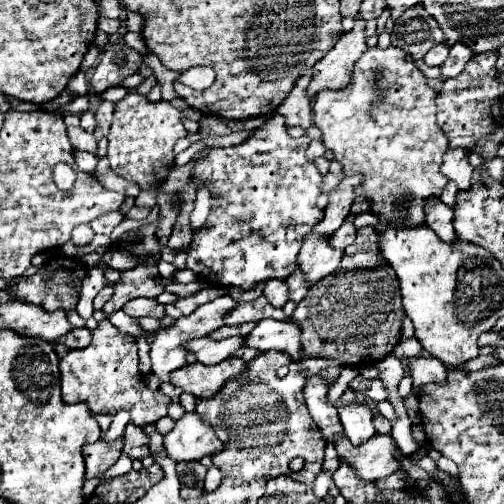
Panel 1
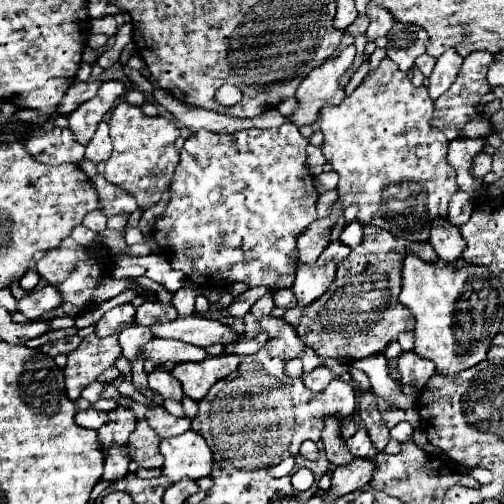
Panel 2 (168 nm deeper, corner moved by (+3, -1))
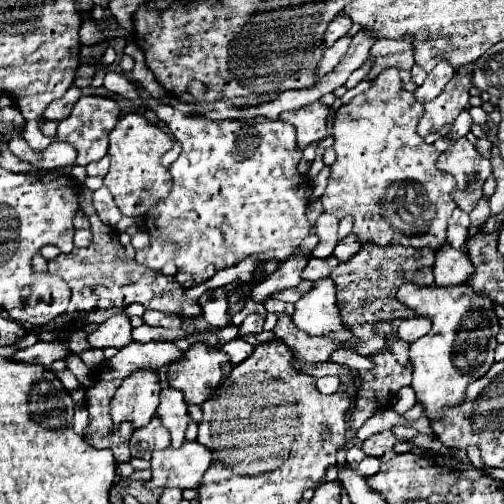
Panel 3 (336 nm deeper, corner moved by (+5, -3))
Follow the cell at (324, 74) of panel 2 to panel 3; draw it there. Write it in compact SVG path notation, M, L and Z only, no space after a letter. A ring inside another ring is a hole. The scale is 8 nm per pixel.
M317 103L305 105L293 113L281 113L281 121L291 123L297 129L297 147L303 151L307 145L323 141L327 137L327 115L331 113L329 107Z

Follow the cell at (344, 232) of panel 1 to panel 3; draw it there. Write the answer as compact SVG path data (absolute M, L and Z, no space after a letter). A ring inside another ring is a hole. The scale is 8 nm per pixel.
M311 257L311 261L303 269L303 279L311 279L311 281L325 279L325 277L329 277L329 273L333 271L333 267L337 263L339 261L335 261L335 257L327 257L327 259L315 259L315 257Z

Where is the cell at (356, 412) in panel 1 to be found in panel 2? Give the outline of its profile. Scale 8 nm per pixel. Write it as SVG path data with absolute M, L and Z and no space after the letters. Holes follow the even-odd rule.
M357 429L355 435L347 439L347 447L349 447L349 451L355 457L369 457L369 459L373 459L377 455L377 449L373 447L373 443L371 443L371 439L369 439L365 429Z

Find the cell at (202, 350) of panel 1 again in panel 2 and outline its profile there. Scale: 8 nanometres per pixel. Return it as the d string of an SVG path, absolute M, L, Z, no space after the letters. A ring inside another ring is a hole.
M153 339L153 343L149 343L149 347L145 347L145 359L155 361L157 365L161 365L161 363L185 363L185 361L199 363L205 357L207 357L205 349L193 347L189 343L173 341L173 339Z

